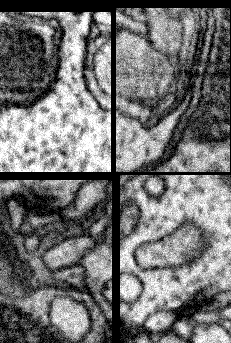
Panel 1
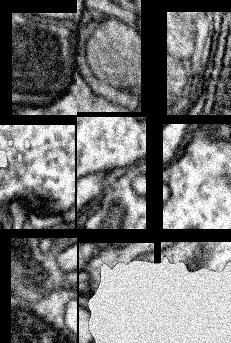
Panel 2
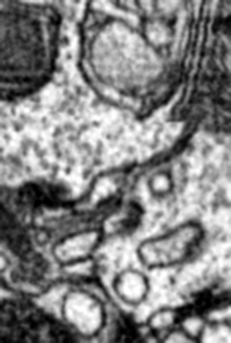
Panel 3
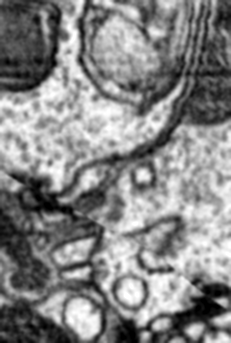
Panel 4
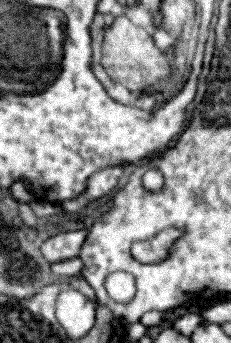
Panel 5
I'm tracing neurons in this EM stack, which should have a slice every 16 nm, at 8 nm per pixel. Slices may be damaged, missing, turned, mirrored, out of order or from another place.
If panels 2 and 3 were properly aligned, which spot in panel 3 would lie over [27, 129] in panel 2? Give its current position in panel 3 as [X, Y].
[38, 120]

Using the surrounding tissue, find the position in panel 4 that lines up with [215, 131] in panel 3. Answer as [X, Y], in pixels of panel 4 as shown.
[197, 124]

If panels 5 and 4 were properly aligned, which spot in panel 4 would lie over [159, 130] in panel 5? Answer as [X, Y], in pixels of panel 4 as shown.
[150, 124]

